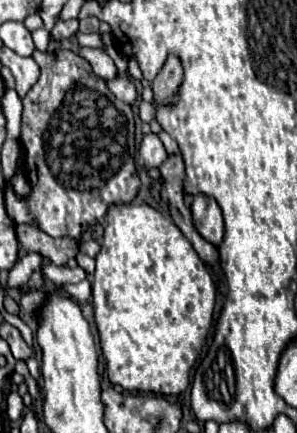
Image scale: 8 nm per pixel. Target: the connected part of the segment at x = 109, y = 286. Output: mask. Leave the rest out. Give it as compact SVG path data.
M146 203L108 207L104 241L96 255L92 305L112 383L122 385L128 391L154 391L162 395L182 393L188 387L190 369L196 363L210 329L214 303L216 287L212 275L170 217L164 217Z

